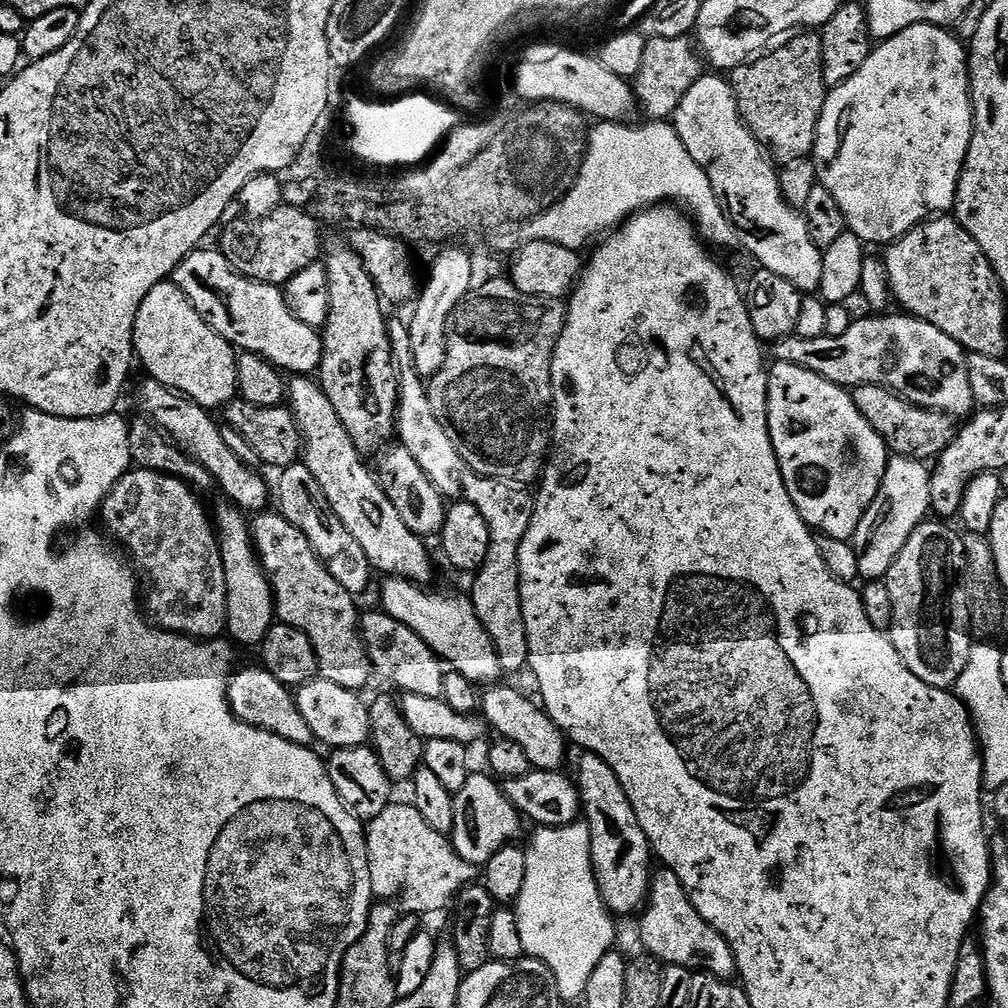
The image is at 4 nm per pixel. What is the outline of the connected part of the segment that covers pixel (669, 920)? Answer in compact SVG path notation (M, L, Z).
M660 870L655 873L648 903L639 920L643 951L656 957L661 964L699 970L717 976L720 980L732 980L737 975L732 947L728 945L726 938L722 938L722 934L718 934L718 930L714 930L714 926L710 926L710 922L706 922L706 918L702 918L702 914L698 914L683 882L672 872Z

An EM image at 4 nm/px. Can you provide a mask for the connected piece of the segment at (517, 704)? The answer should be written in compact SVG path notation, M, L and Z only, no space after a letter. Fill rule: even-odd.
M489 687L483 693L483 719L491 727L493 724L500 731L499 735L503 739L518 742L518 746L522 746L522 750L526 750L526 758L530 758L535 771L561 771L566 758L566 746L568 747L567 736L561 727L548 716L535 699L532 701L530 697L523 696L516 688L500 687Z

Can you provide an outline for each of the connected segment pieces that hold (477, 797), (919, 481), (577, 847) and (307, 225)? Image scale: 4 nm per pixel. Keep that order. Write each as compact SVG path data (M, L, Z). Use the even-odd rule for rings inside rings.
M469 775L466 786L455 793L452 805L454 822L450 841L466 862L483 866L490 862L490 858L494 858L494 854L498 854L498 850L519 841L516 839L520 836L521 812L508 800L503 787L491 775Z
M892 456L884 471L883 482L874 502L867 508L855 532L852 545L858 554L861 579L871 582L883 579L893 565L910 534L925 521L931 511L931 471L923 462L905 456Z
M577 822L561 828L541 827L537 832L532 845L526 848L526 883L514 904L518 934L522 934L524 956L541 960L552 971L552 977L558 982L561 1001L579 1001L590 982L590 974L594 974L594 966L602 962L606 953L613 951L617 921L600 896L600 887L592 869L592 839L587 823Z
M281 206L274 209L269 216L260 219L241 219L233 224L223 225L225 228L220 236L218 251L230 262L232 269L248 280L257 280L260 284L286 286L290 278L294 278L294 274L306 270L306 266L321 259L322 224L311 211Z

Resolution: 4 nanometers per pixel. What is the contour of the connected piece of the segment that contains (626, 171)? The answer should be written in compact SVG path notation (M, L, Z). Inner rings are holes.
M600 122L591 129L588 151L584 153L584 164L580 167L580 176L576 180L576 185L551 210L541 212L536 219L528 221L527 239L545 240L567 248L584 250L595 236L603 237L611 233L637 212L663 205L665 202L675 202L691 213L703 233L708 232L713 245L714 243L725 244L728 248L739 249L740 233L736 231L736 226L729 220L724 205L714 194L714 186L710 186L710 178L706 178L702 166L698 166L698 162L690 158L686 146L682 146L682 138L678 138L675 127L668 122L648 122L645 128L627 128L626 124Z

